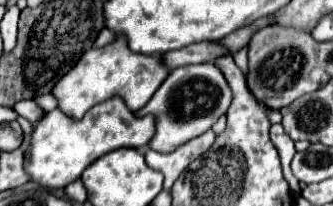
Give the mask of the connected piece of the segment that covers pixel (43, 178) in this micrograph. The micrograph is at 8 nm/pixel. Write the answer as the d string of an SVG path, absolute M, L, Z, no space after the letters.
M119 97L95 105L81 121L71 121L59 113L59 109L47 113L37 121L31 141L25 151L25 171L33 183L45 189L63 189L77 181L81 173L105 153L121 147L143 147L149 143L151 133L155 133L153 117L135 117Z

